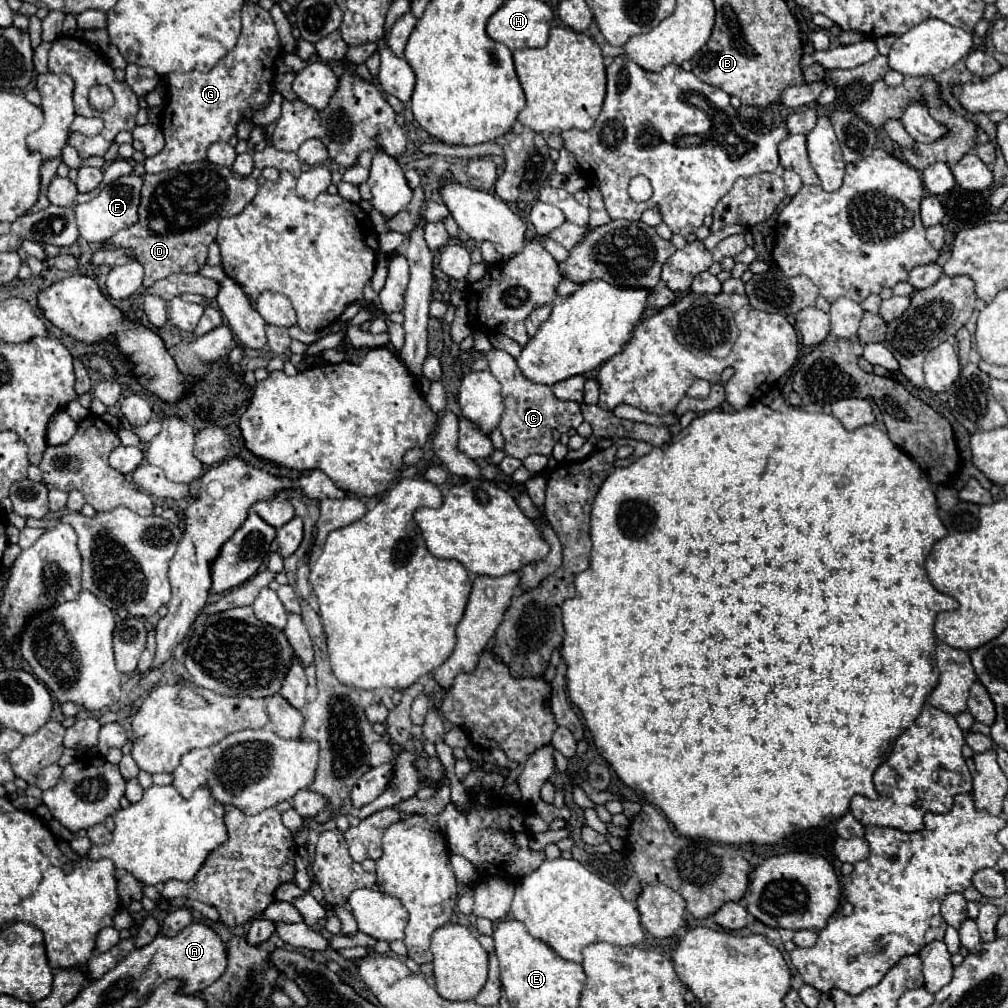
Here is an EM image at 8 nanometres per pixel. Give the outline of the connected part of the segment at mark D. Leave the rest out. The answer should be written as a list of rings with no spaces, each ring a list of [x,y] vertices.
[[[208,160],[202,162],[192,162],[192,164],[182,164],[174,170],[158,172],[158,174],[142,174],[144,178],[144,188],[142,188],[142,198],[140,198],[140,208],[138,208],[138,222],[126,230],[116,232],[112,240],[106,240],[106,248],[130,248],[134,250],[136,260],[144,266],[146,276],[144,276],[144,286],[152,286],[156,280],[162,280],[174,272],[186,272],[186,274],[196,274],[204,264],[206,264],[206,254],[208,254],[208,244],[216,238],[216,230],[222,218],[236,216],[244,210],[244,206],[256,196],[258,192],[258,182],[252,176],[240,176],[234,174],[230,168],[216,166]]]

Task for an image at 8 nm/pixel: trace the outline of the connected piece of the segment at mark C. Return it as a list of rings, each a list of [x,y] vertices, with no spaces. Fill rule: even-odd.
[[[492,348],[488,352],[478,352],[478,350],[470,350],[472,360],[476,358],[486,358],[490,364],[490,372],[498,378],[498,382],[502,384],[502,398],[506,404],[506,410],[502,414],[500,420],[500,432],[506,440],[504,452],[508,456],[520,458],[524,460],[530,454],[544,454],[550,456],[552,448],[558,444],[560,434],[568,432],[570,428],[578,428],[582,424],[582,412],[580,412],[580,404],[572,402],[572,400],[558,400],[552,392],[550,386],[546,384],[536,384],[532,380],[524,380],[516,358],[512,358],[508,352]]]

